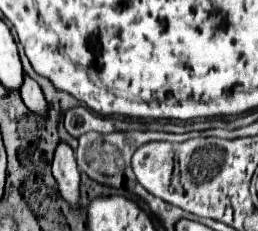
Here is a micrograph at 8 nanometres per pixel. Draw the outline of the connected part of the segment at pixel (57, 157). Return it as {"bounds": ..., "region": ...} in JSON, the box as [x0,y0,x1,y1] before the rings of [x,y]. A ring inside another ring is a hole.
{"bounds":[52,144,80,210],"region":[[[58,144],[52,162],[52,174],[58,182],[60,196],[72,210],[80,208],[80,170],[76,166],[74,152],[68,144]]]}

